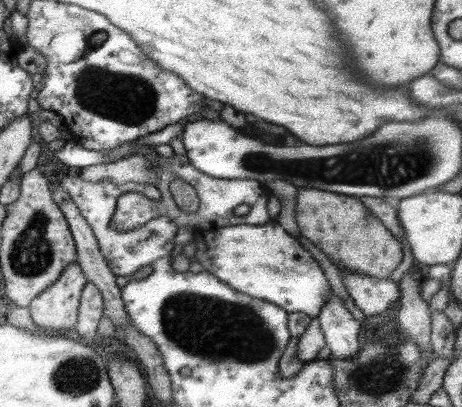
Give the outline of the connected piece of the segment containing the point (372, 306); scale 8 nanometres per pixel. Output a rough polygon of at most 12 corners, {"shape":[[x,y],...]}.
{"shape":[[339,269],[355,306],[367,317],[402,298],[391,278]]}

